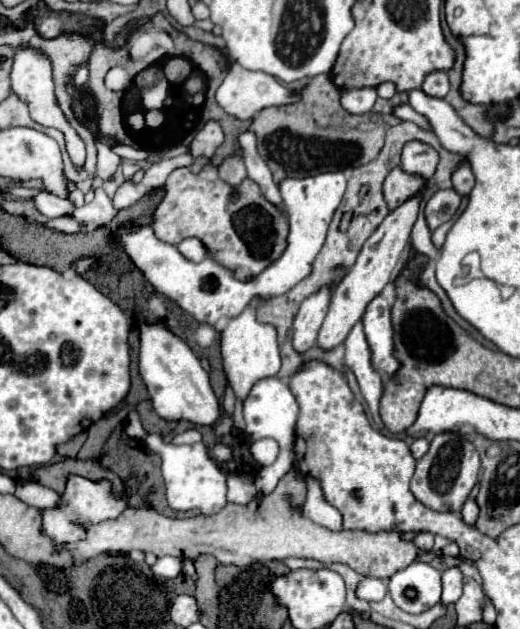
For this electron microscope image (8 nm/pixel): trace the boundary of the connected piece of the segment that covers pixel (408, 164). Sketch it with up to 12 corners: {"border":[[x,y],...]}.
{"border":[[411,141],[401,169],[429,181],[439,155],[433,147]]}

